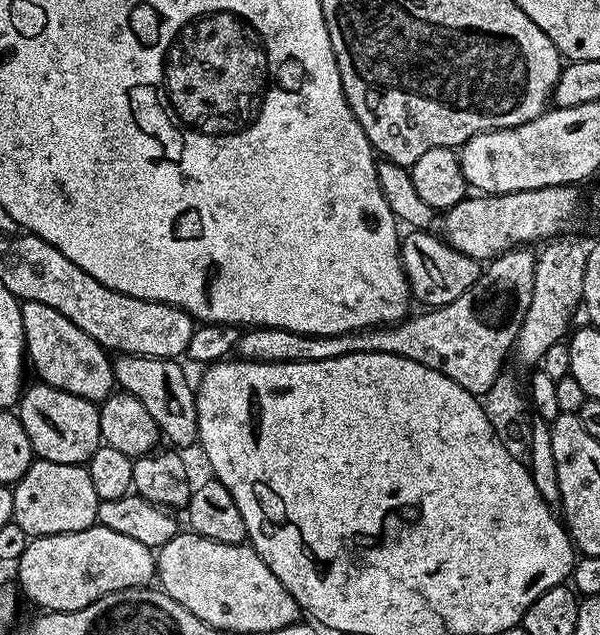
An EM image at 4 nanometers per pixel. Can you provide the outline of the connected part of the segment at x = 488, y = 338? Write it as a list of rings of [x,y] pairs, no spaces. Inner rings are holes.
[[[534,249],[527,252],[509,252],[508,254],[500,254],[499,257],[490,259],[488,268],[480,277],[479,281],[473,283],[464,294],[457,296],[457,300],[453,300],[444,306],[437,306],[428,309],[427,314],[419,314],[408,316],[403,321],[396,323],[394,326],[385,326],[374,330],[356,330],[354,334],[342,334],[341,336],[309,336],[308,334],[298,334],[297,332],[285,332],[281,328],[269,328],[268,326],[260,326],[258,328],[248,329],[240,335],[239,341],[235,343],[233,350],[240,359],[248,362],[312,362],[313,360],[333,360],[337,356],[345,356],[346,354],[356,354],[357,352],[381,352],[382,354],[396,354],[402,358],[413,360],[417,364],[425,364],[425,368],[433,368],[437,372],[441,372],[441,376],[449,376],[449,380],[453,380],[457,384],[461,384],[461,388],[465,388],[469,393],[482,396],[489,388],[493,388],[493,384],[498,380],[500,374],[504,373],[505,366],[503,361],[507,358],[507,353],[511,354],[513,347],[518,340],[518,332],[522,327],[522,321],[525,320],[525,314],[529,311],[530,300],[533,297],[534,288],[534,270],[536,263],[536,251]]]

